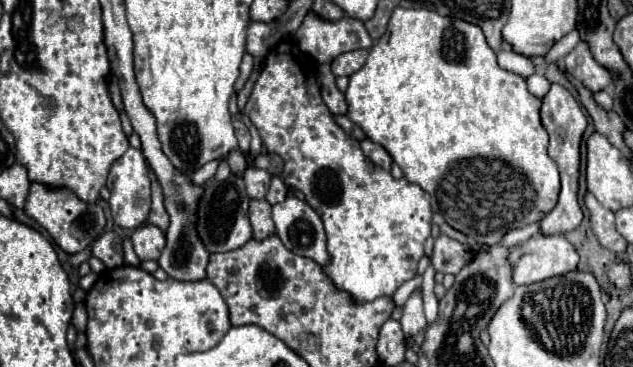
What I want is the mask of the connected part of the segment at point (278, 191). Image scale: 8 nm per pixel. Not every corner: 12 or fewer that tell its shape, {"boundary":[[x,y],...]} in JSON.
{"boundary":[[273,178],[267,202],[277,204],[287,198],[287,186]]}

